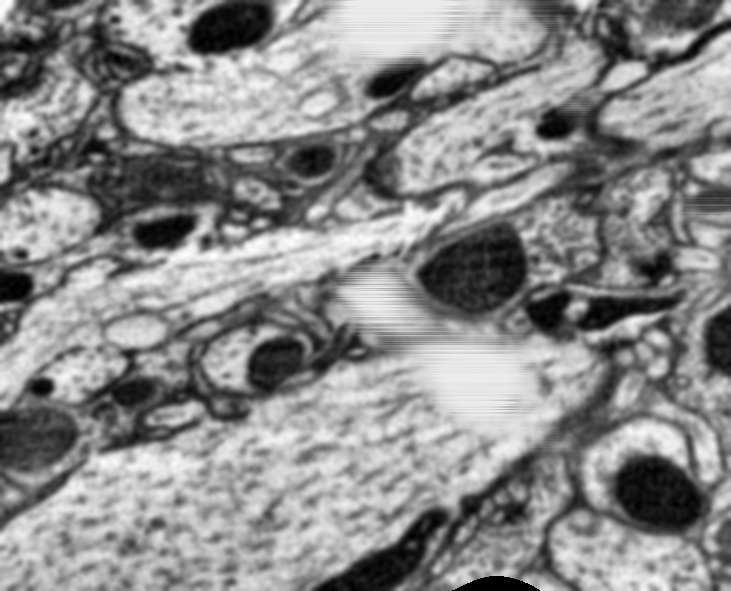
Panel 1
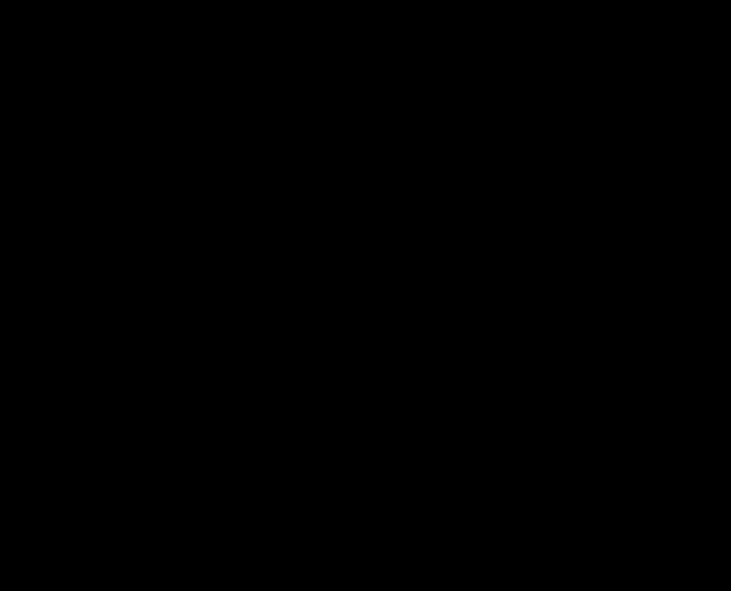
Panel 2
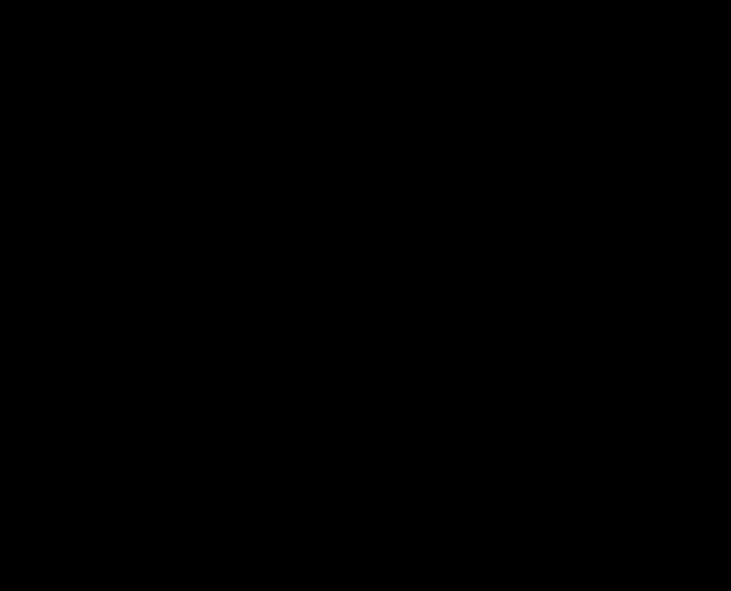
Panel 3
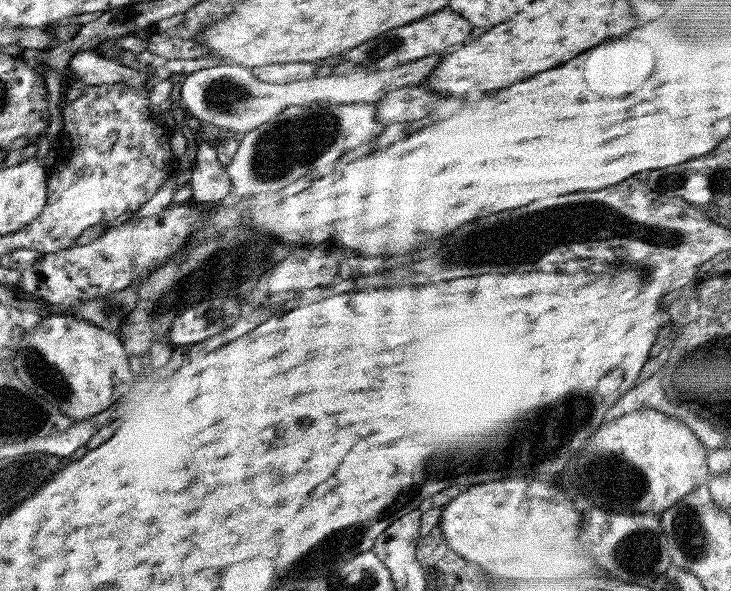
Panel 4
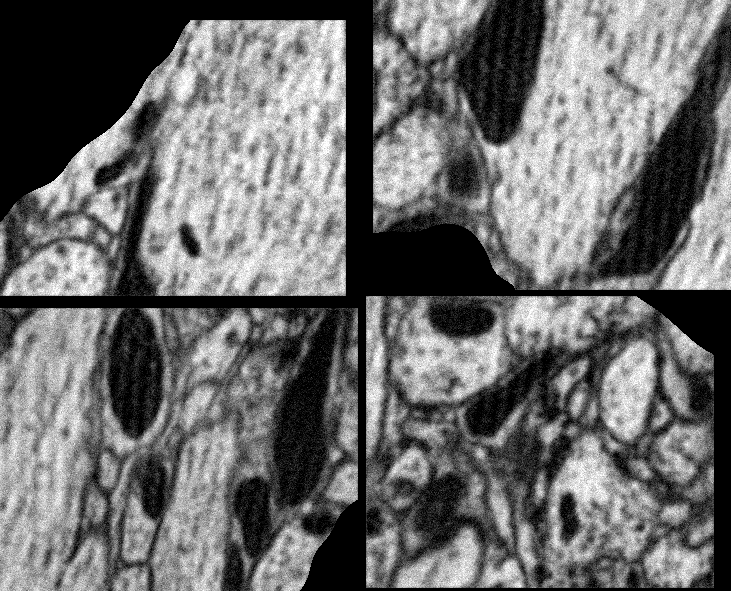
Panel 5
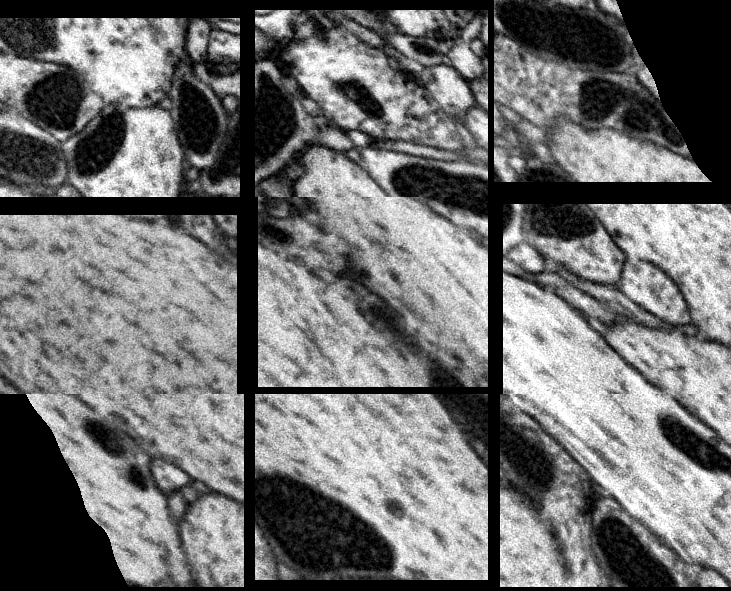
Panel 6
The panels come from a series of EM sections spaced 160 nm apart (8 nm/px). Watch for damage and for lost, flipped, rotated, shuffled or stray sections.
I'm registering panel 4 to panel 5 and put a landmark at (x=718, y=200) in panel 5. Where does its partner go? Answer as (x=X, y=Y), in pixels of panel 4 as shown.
(x=496, y=194)

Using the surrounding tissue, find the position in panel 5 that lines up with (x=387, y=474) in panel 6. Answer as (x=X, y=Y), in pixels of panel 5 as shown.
(x=578, y=110)

